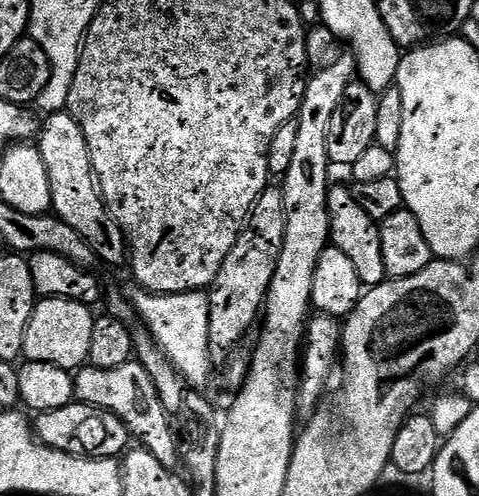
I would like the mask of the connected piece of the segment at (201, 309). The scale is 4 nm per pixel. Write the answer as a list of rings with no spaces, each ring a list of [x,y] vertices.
[[[135,288],[129,301],[135,308],[138,321],[144,322],[146,333],[163,349],[163,354],[177,368],[179,375],[196,388],[211,378],[211,345],[209,344],[210,297],[204,291],[190,290],[184,294],[150,294],[148,290]]]

